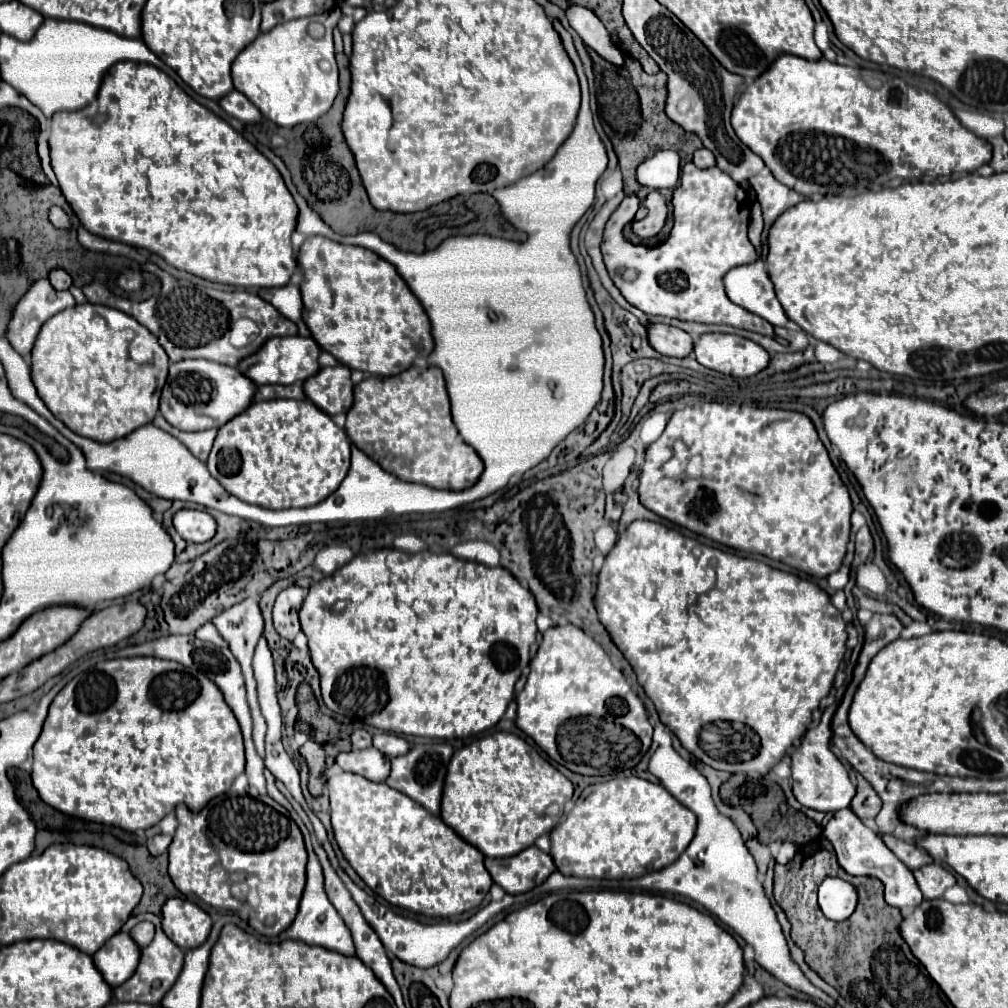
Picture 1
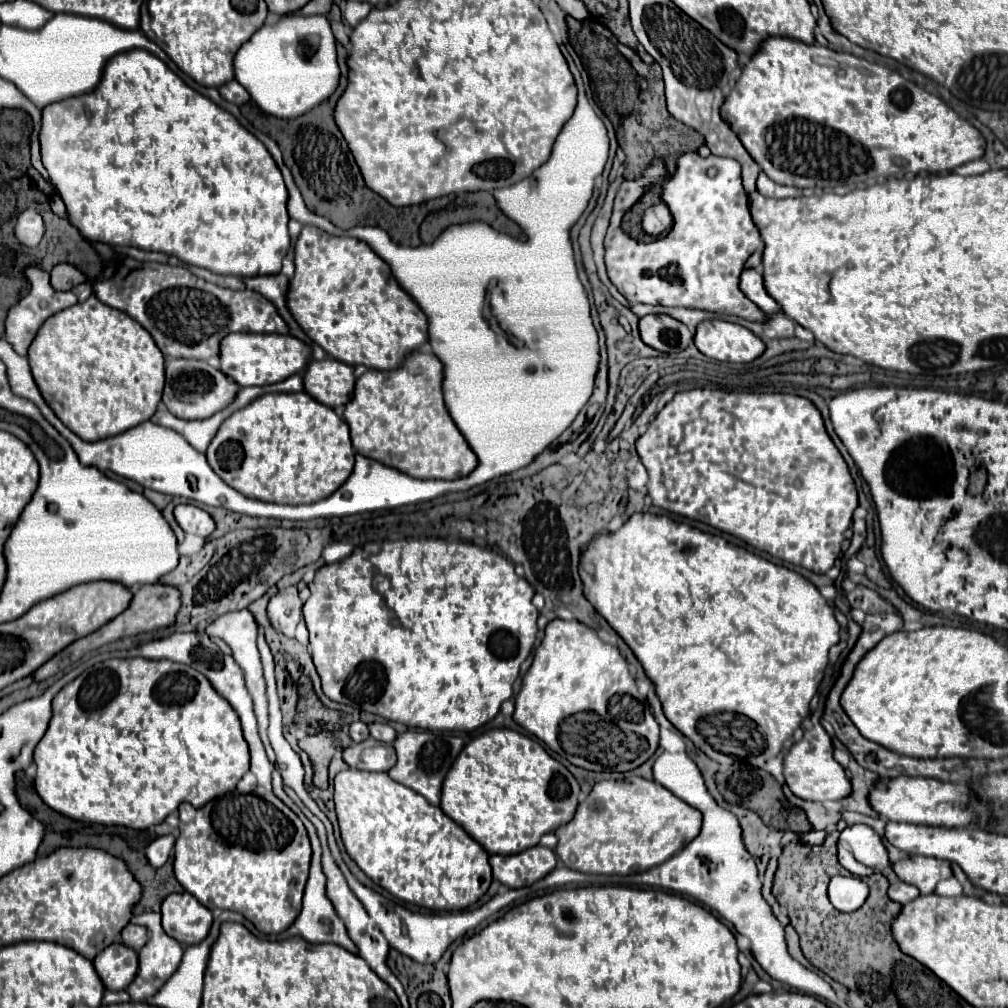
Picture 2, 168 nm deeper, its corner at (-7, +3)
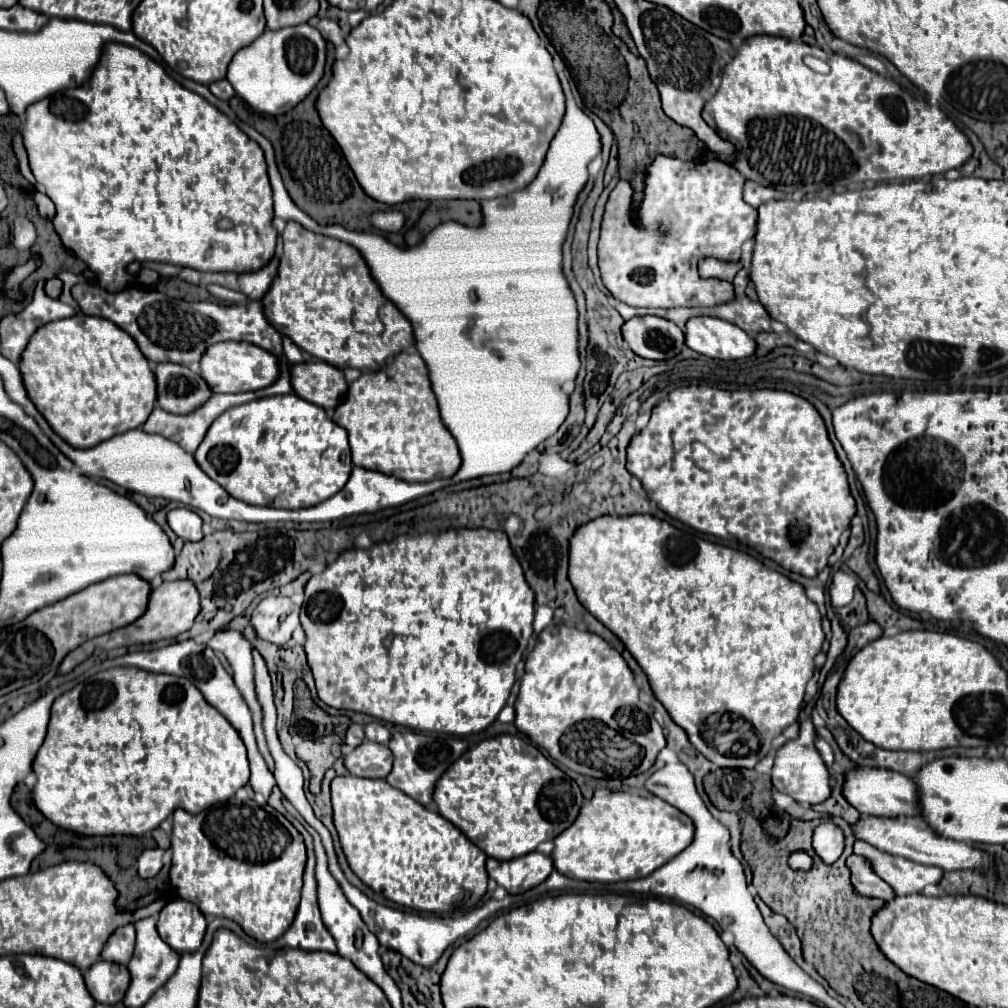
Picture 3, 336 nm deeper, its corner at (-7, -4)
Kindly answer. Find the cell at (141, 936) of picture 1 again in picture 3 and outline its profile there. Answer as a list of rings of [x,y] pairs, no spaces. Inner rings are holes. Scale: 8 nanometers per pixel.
[[[122,925],[118,927],[118,931],[114,931],[114,935],[110,935],[110,939],[106,941],[106,947],[102,949],[102,959],[110,961],[110,963],[120,963],[120,965],[128,965],[132,953],[134,953],[134,943],[136,943],[136,931],[134,925]]]

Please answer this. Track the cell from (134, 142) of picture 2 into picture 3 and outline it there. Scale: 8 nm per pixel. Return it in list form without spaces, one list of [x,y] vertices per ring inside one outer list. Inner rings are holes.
[[[106,43],[100,61],[96,63],[88,81],[82,83],[82,87],[58,91],[46,99],[40,99],[38,103],[32,103],[26,109],[22,141],[36,181],[46,189],[46,195],[56,205],[56,215],[52,223],[62,245],[88,265],[88,269],[98,277],[98,285],[108,292],[118,292],[132,282],[132,276],[126,274],[126,267],[132,261],[158,261],[198,271],[248,273],[262,269],[274,255],[276,229],[272,227],[272,187],[268,181],[262,149],[248,135],[244,135],[222,111],[218,111],[198,93],[184,89],[162,69],[162,65],[152,61],[136,47],[128,47],[122,43]]]

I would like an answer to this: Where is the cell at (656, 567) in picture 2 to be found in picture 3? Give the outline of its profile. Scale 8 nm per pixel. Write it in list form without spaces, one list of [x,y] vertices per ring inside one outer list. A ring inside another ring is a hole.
[[[602,515],[600,519],[592,519],[590,523],[584,523],[582,527],[578,527],[576,535],[570,537],[568,579],[578,595],[578,601],[626,645],[626,649],[638,661],[642,671],[648,675],[648,681],[656,699],[666,707],[670,717],[682,729],[686,729],[692,745],[714,765],[752,769],[762,757],[768,755],[770,741],[776,735],[780,735],[784,727],[788,727],[790,723],[798,719],[800,703],[804,699],[804,689],[810,677],[814,675],[814,657],[824,643],[824,633],[820,625],[822,617],[816,603],[806,597],[802,585],[790,581],[786,575],[774,569],[768,569],[762,561],[746,553],[710,543],[686,531],[680,531],[672,527],[668,521],[662,521],[654,515],[626,515],[626,517]]]

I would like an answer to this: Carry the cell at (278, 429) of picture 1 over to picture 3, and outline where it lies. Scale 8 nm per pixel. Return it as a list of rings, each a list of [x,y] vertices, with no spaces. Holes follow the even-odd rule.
[[[294,393],[248,401],[224,411],[210,425],[194,459],[200,469],[210,479],[218,481],[232,497],[250,505],[278,509],[302,509],[326,501],[346,485],[352,471],[346,429],[338,427],[322,407],[316,407]]]

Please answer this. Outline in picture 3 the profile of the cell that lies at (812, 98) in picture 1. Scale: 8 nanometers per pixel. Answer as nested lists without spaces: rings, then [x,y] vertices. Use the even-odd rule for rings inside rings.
[[[770,35],[744,39],[738,55],[724,67],[722,83],[716,95],[706,101],[702,117],[722,139],[734,145],[734,169],[744,179],[762,187],[774,187],[786,195],[802,191],[810,197],[826,197],[844,193],[850,183],[922,179],[958,169],[972,155],[972,145],[966,135],[938,107],[914,99],[892,79],[866,69],[850,57],[838,53],[828,55],[800,39],[790,41]],[[804,55],[826,59],[830,73],[822,75],[812,71],[804,63]]]

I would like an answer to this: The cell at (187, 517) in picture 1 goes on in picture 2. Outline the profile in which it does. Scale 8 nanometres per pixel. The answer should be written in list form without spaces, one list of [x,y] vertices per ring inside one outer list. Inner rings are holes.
[[[180,504],[174,508],[174,516],[186,534],[196,534],[196,536],[208,538],[216,530],[216,522],[212,520],[212,516],[198,506]]]

